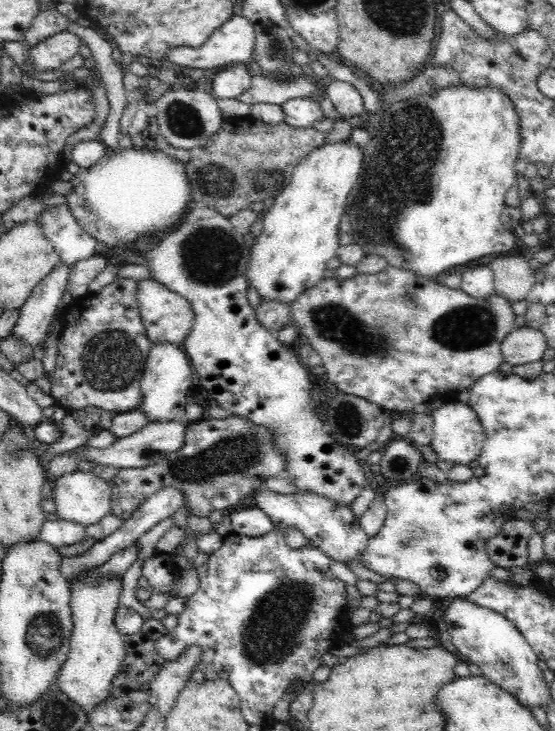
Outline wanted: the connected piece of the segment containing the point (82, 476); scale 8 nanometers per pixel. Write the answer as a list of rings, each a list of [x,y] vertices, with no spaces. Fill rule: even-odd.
[[[76,470],[62,474],[51,482],[53,496],[56,505],[54,517],[62,520],[72,520],[88,527],[97,524],[98,520],[106,516],[111,510],[112,488],[109,481],[94,476],[92,471]]]

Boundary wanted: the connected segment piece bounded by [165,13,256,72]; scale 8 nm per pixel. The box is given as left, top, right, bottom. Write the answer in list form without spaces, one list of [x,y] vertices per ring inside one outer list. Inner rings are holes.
[[[234,13],[220,28],[216,28],[204,41],[200,48],[178,46],[168,50],[166,58],[180,66],[188,68],[202,68],[202,70],[213,70],[224,67],[234,62],[249,62],[253,57],[253,47],[255,46],[255,28],[252,23],[241,14]]]

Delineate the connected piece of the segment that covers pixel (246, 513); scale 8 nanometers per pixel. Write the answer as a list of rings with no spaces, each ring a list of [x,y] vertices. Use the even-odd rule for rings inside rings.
[[[256,506],[232,509],[229,518],[232,523],[232,534],[235,535],[258,538],[274,529],[271,518]]]

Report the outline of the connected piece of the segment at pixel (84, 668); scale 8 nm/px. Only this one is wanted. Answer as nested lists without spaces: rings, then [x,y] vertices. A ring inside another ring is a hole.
[[[102,565],[84,568],[69,579],[72,611],[70,648],[54,680],[59,690],[88,714],[96,704],[100,704],[100,700],[106,700],[112,676],[116,674],[116,668],[120,667],[120,662],[125,656],[123,634],[120,634],[115,623],[115,614],[120,606],[118,602],[122,592],[122,575],[101,576],[99,568]],[[88,577],[94,577],[94,580],[88,580]]]

